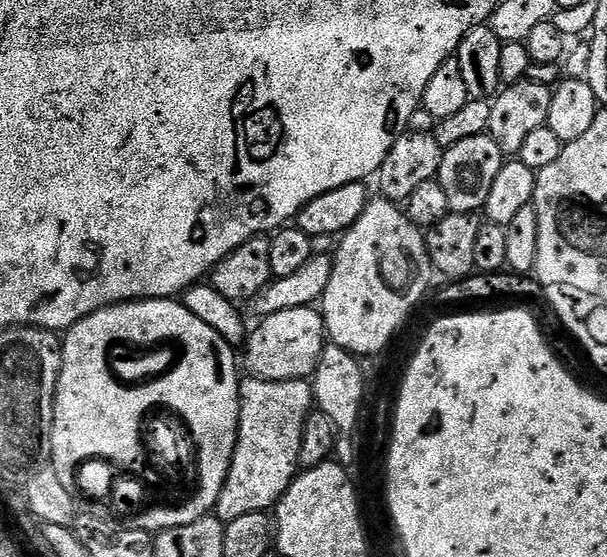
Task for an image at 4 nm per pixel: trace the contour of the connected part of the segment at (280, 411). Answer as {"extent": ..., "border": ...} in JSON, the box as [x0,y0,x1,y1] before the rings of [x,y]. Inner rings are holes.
{"extent":[216,376,313,523],"border":[[[253,376],[241,380],[236,450],[216,500],[216,518],[227,523],[242,515],[263,513],[275,506],[296,478],[304,424],[313,409],[312,387],[307,380],[263,381]]]}

